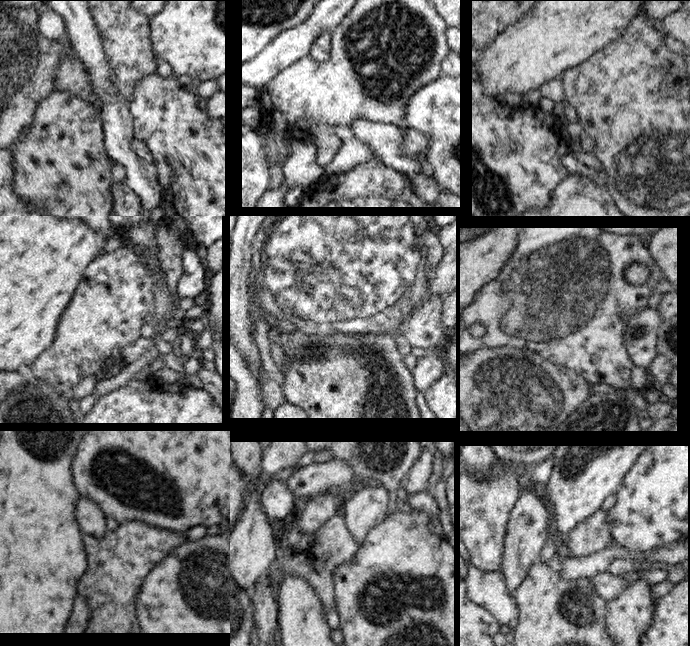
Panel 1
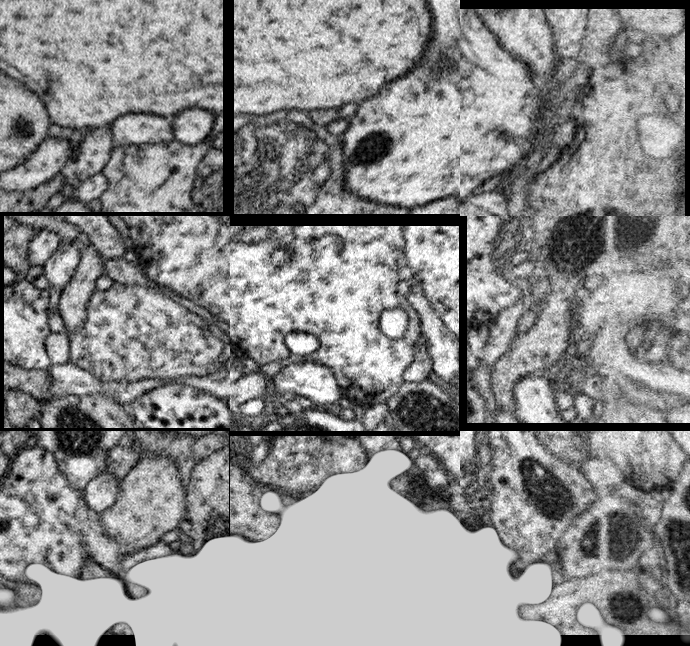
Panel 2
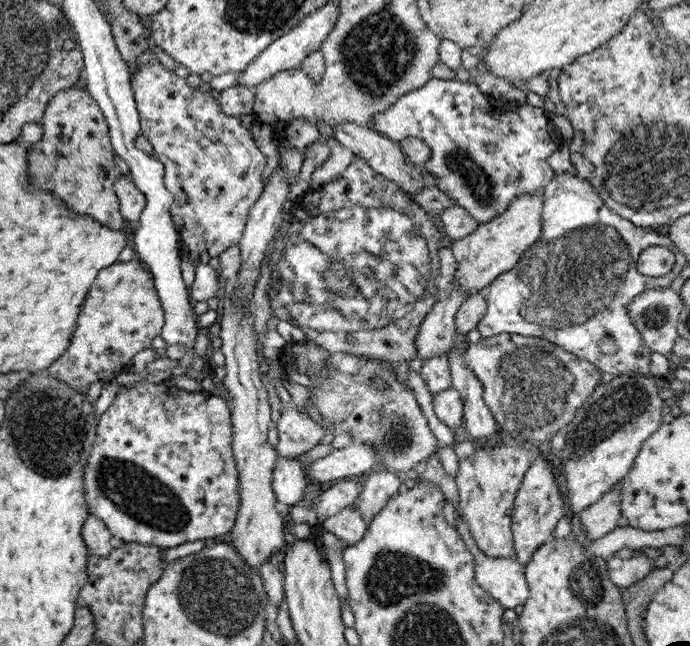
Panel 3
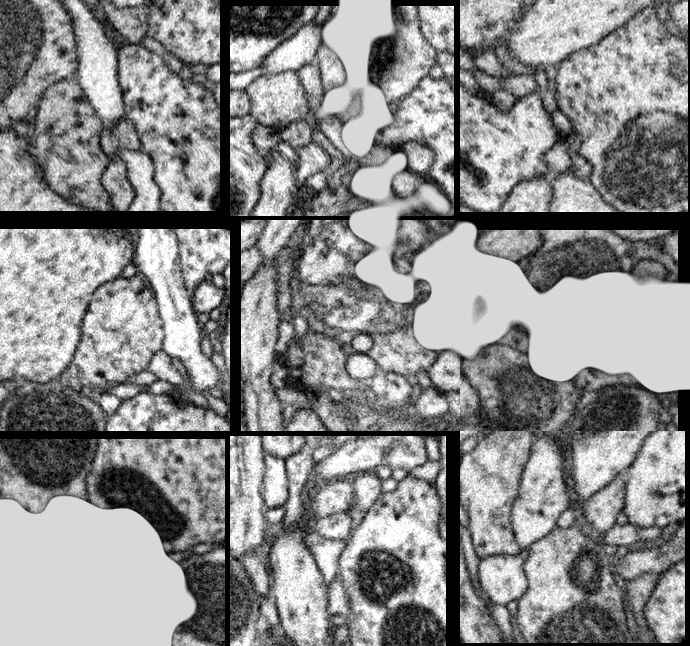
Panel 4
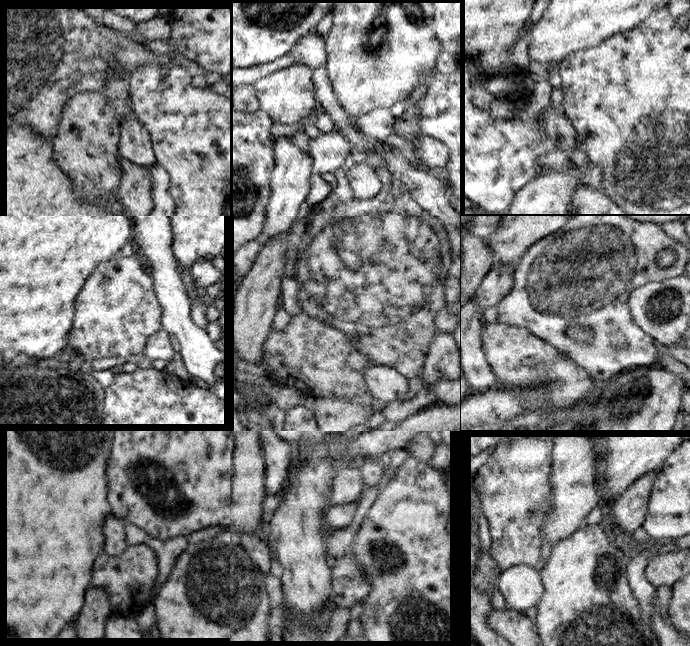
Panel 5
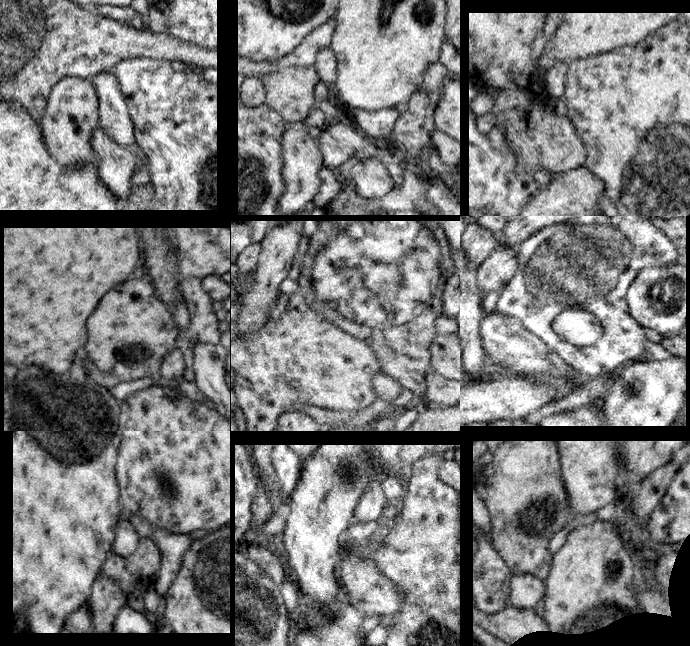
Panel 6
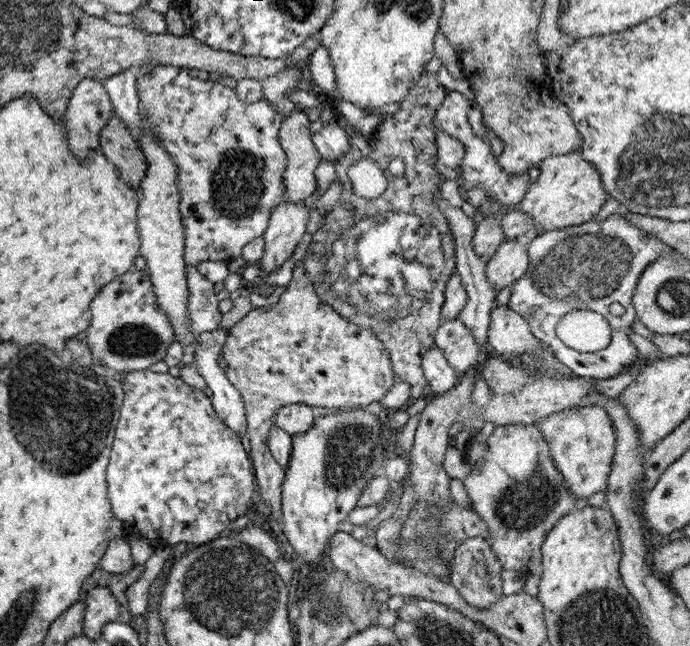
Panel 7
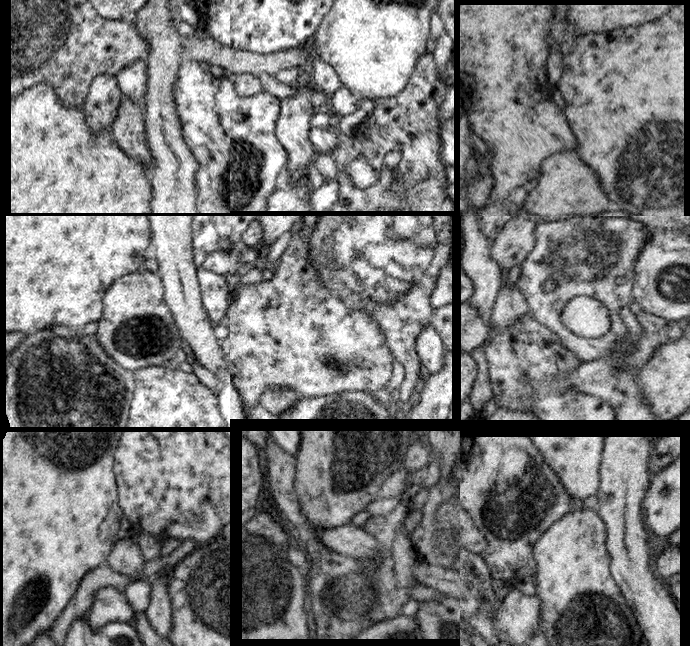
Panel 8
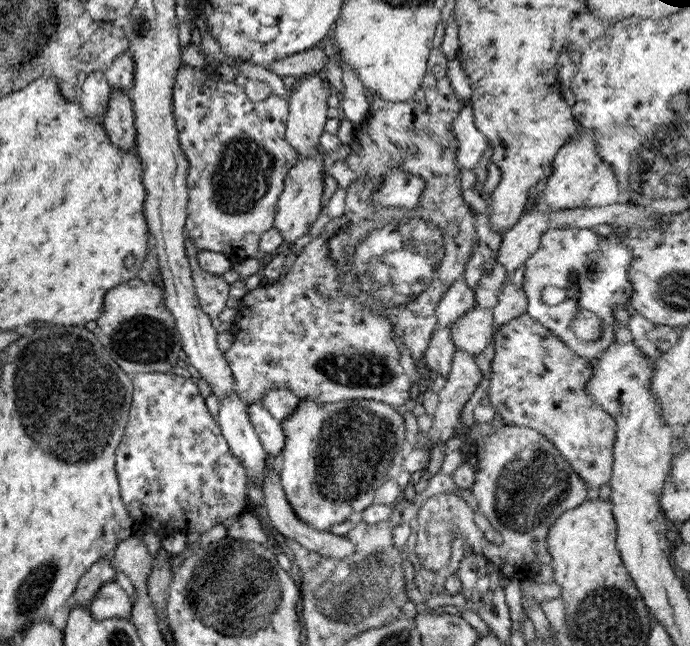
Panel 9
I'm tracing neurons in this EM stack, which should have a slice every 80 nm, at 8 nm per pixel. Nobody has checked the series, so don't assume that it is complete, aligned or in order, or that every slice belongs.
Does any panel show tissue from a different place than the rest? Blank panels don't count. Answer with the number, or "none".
2

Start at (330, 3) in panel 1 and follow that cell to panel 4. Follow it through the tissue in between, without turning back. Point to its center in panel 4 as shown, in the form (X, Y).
(301, 49)

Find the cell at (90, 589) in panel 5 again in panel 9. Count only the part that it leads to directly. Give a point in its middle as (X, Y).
(110, 601)

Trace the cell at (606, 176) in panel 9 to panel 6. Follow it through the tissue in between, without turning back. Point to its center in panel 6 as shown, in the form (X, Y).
(563, 211)

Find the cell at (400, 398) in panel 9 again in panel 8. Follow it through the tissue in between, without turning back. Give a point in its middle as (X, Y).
(288, 332)

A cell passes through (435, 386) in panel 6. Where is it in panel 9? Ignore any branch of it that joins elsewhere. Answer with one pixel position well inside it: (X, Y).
(438, 356)

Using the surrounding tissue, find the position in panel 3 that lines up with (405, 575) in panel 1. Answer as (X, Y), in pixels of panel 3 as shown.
(412, 564)

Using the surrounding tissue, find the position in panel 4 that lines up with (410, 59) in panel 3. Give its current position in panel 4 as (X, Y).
(404, 65)

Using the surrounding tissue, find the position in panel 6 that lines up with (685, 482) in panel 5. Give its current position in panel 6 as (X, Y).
(687, 487)

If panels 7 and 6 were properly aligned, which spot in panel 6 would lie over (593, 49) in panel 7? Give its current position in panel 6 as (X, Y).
(601, 61)

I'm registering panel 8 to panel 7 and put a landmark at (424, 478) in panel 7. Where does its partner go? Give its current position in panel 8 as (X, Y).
(436, 471)

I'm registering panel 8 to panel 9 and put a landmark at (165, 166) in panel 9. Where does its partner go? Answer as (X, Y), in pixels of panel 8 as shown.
(176, 164)

